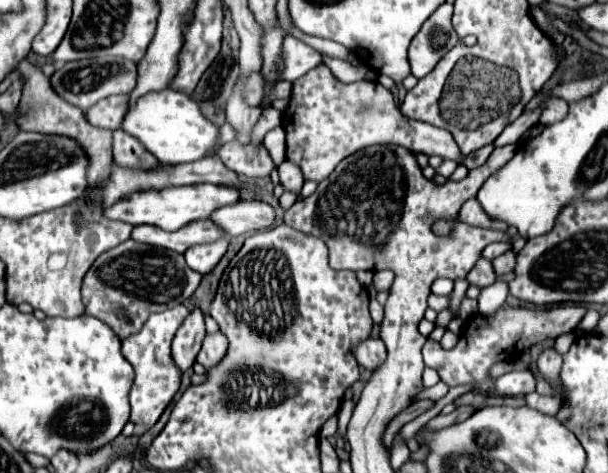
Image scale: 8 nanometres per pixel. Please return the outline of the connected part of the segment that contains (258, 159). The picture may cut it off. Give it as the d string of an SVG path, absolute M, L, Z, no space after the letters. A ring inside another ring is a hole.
M231 141L221 145L217 155L225 163L225 167L245 177L267 177L273 169L273 159L261 143L243 145L239 141Z

